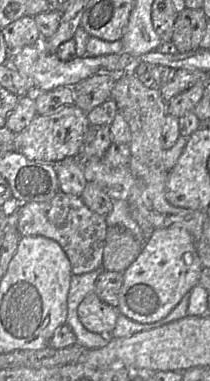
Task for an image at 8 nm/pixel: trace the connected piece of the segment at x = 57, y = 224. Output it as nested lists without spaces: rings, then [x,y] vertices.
[[[58,192],[48,201],[22,203],[17,208],[19,234],[42,236],[57,242],[67,256],[74,275],[101,267],[107,228],[105,216],[91,211],[80,197],[72,194]]]

